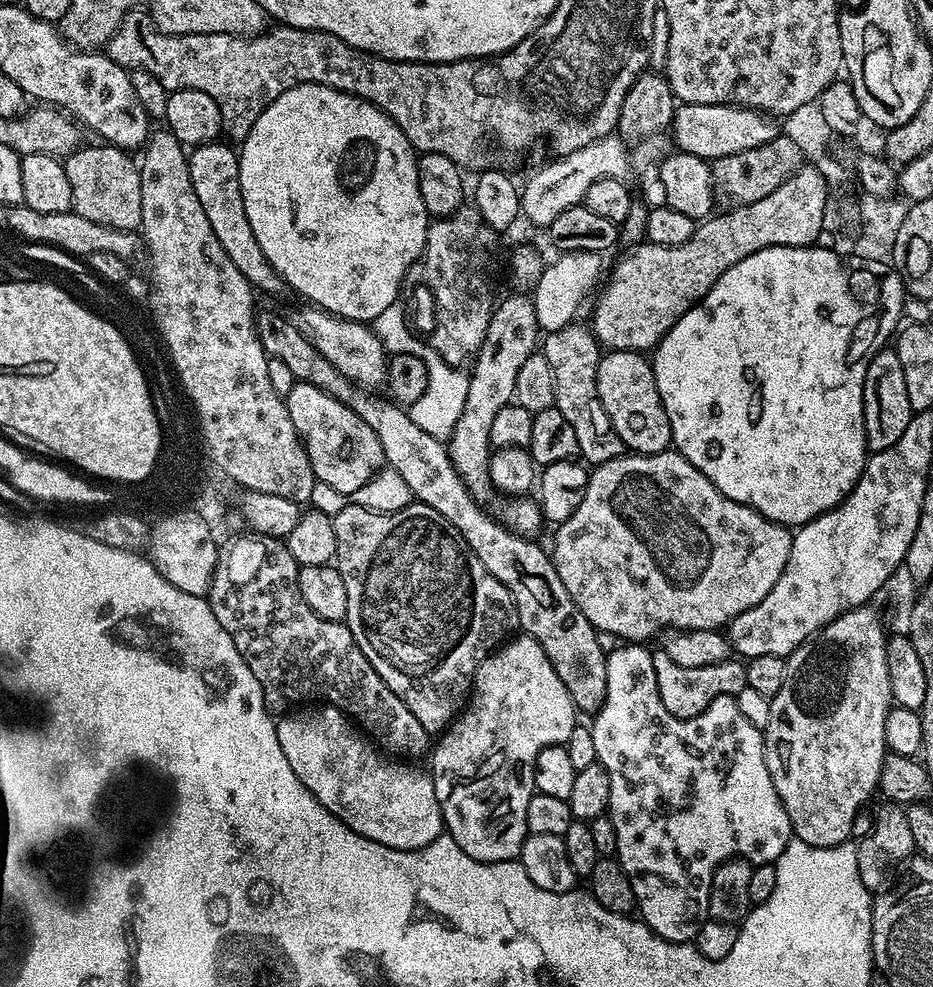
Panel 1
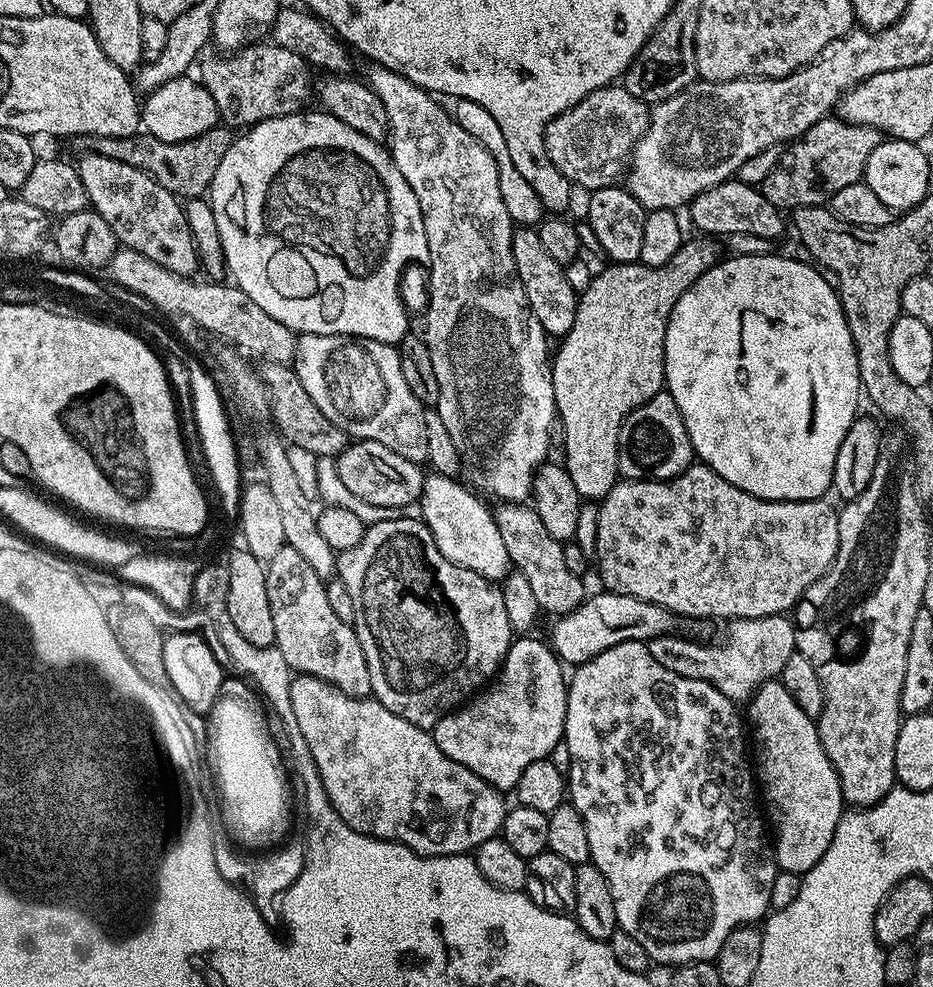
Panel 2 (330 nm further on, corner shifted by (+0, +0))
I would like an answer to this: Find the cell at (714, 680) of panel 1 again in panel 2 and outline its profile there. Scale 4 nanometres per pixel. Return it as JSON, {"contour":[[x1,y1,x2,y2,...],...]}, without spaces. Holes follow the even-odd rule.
{"contour":[[787,615,763,616,753,620,729,620,728,633,717,644,699,644,681,634,655,636,647,641,650,654,666,670,714,686,733,702,747,702,766,680,779,677,782,666,796,652,796,626]]}

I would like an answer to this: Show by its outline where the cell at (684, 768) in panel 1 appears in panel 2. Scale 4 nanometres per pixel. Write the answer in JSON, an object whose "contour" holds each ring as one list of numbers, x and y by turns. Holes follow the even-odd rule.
{"contour":[[642,640,610,646,610,650,590,658,573,672,576,673,573,676,571,673,568,680,568,705,563,738,570,748,566,792,578,814,582,814,582,822,586,822,586,838,590,841,592,855,590,862,598,866,598,870,606,874,606,882,610,882,610,894,614,894,614,910,619,931,630,934,630,938,638,938,649,961,655,963,657,960,660,964,675,966,695,960,715,961,718,950,722,950,722,942,726,942,726,934,736,928,755,925,769,915,770,890,773,889,778,871,774,848,766,831,765,817,761,809,760,812,756,809,758,784,754,779,749,749,748,752,744,749,746,728,742,723,741,713,739,716,736,713,737,705,730,698,726,698,726,694,714,690,714,686,694,678,682,678,682,674,666,670,666,666,661,666,656,661,654,654,650,654,647,643]]}

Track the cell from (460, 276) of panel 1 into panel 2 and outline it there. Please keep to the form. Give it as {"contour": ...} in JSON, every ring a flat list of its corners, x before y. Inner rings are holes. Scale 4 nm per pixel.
{"contour":[[372,64,369,67,368,76,366,75,366,83,369,88,371,88,374,94,378,94,378,98,382,98,382,106,386,106,386,118,388,119,388,140,392,148,390,147,390,155,392,161,396,163,396,169,402,174,402,178,406,178,406,182,410,186,410,190,414,190,414,198,418,198,418,206,422,210,422,218,424,219,424,229,426,230,426,242,428,243,428,249,430,250,430,258,428,259,428,264,430,269,432,268,432,273,428,276,428,309,424,312,424,329,422,329,422,335,424,341,426,342,426,350,430,350,430,362,434,362,434,374,438,378,438,402,434,405,434,411,440,415,442,418,442,423,446,425,446,431,450,434,450,438,454,442,456,447,456,452,460,456,460,463,462,465,463,475,466,477,468,475,467,483,471,485,477,493,483,494,485,497,493,496,496,502,524,502,533,495,532,483,535,480,535,474,539,471,542,464,549,459,548,447,552,444,552,428,554,432,554,425,557,423,558,417,556,415,556,403,554,402,554,386,552,385,552,369,550,367,550,348,548,352,548,343,550,343,550,337,548,333,542,330,542,326,538,322,538,318,534,318,534,314,530,310,528,305,528,299,526,294,522,290,522,282,518,278,516,273,516,267,514,266,514,254,512,253,512,233,514,231,514,223,512,222,509,214,506,212,505,203,502,202,501,191,499,189,499,170,501,165,498,160,491,156,479,143,465,132,459,128,459,124,450,115,449,109,443,108,439,104,441,101,437,99,435,95,429,94,424,91,423,88,419,88,418,85,409,82,405,76,400,76,396,72,392,72,388,68,384,68,380,64]]}

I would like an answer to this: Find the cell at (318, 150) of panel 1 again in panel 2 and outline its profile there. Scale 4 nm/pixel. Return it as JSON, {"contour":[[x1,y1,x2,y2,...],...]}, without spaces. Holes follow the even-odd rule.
{"contour":[[297,110,291,112,288,116,275,116,269,120,264,120,260,124,254,124,243,134,237,135,233,139,230,150,226,150,226,158,222,158,222,162,218,166,218,174,214,174,214,182,210,189,210,203,214,210,214,218,218,222,218,238,220,245,224,251,224,266,227,275,234,281,236,287,242,289,246,294,250,294,250,302,255,302,257,306,262,306,262,310,266,310,266,314,270,314,270,318,278,318,278,322,282,322,282,326,286,326,291,332,297,334,334,334,335,336,354,336,361,340,373,340,374,342,386,342,387,344,399,345,405,336,409,335,408,328,408,312,404,309,404,300,400,297,400,271,407,264,428,264,430,258,430,250,426,242,426,230,424,229,424,219,422,218,422,210,418,206,418,198,414,198,414,190,410,190,410,186,406,182,406,178,402,178,402,174,396,169,396,163,392,161,391,155,387,151,384,152,379,143,370,138,366,138,362,134,358,134,358,130,350,130,350,126,346,126,346,122,342,122,338,118,334,118,328,112,323,110,315,110,316,112,304,112,308,110],[356,264,380,264,380,268,356,268]]}

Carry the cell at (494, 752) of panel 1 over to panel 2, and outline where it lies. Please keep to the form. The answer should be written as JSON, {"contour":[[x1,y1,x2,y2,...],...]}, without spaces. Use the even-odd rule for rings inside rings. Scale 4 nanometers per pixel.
{"contour":[[528,634,513,639,494,679,463,706,430,729,432,741,454,762,466,766,501,794,513,791,530,762,547,760,564,738,568,680,562,661,547,643]]}

